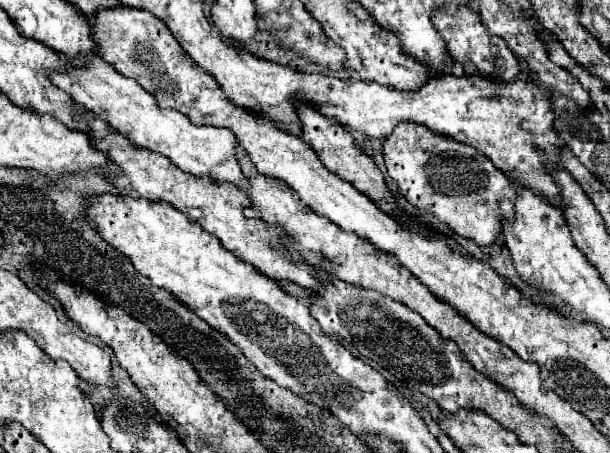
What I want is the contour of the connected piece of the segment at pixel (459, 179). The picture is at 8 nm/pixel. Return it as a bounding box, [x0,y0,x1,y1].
[383,122,515,246]

